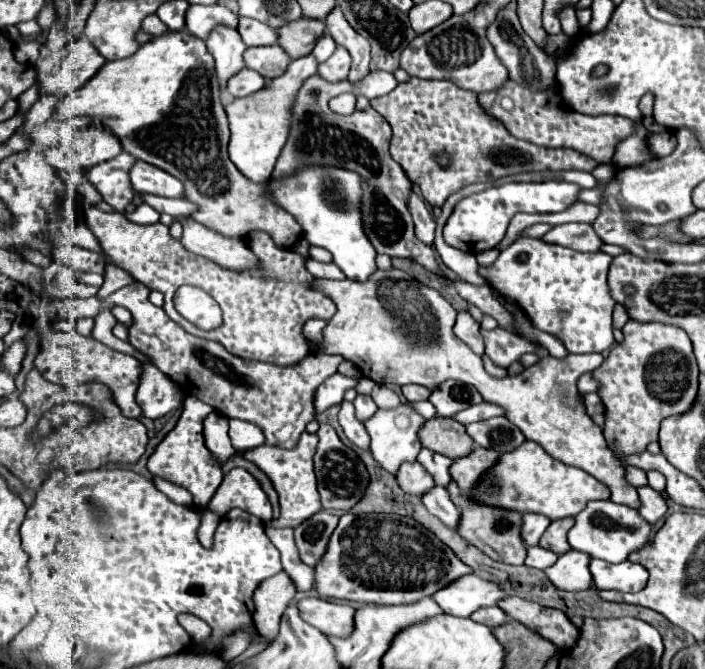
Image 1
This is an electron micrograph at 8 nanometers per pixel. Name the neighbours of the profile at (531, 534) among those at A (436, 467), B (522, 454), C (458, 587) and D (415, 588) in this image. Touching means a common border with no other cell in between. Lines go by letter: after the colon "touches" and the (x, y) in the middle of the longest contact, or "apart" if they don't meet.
A: apart
B: touches (539, 513)
C: apart
D: apart

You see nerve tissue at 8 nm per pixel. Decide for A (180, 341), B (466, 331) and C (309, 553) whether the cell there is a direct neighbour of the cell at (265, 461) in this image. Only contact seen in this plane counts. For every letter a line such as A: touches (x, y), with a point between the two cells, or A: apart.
A: touches (285, 447)
B: apart
C: touches (307, 519)

